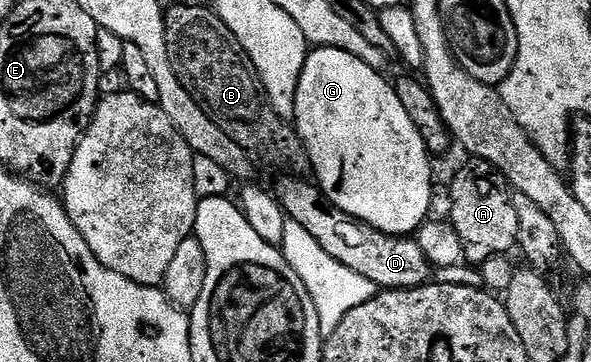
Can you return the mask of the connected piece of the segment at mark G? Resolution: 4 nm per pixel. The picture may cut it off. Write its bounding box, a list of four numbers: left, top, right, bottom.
[293,48,436,236]

